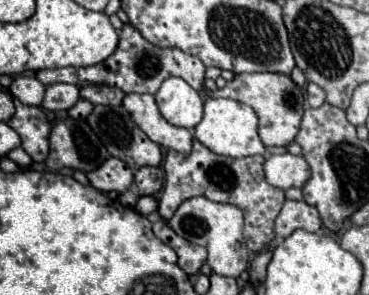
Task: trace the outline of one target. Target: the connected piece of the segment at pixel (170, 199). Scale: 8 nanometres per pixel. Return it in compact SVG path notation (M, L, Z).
M194 139L190 155L184 155L178 151L166 153L166 161L164 161L166 185L164 185L164 191L160 195L158 213L162 219L170 219L182 201L190 199L190 197L198 197L198 195L202 195L210 201L216 201L216 203L236 205L244 211L246 245L250 251L260 253L272 245L272 241L276 237L274 235L274 219L286 201L282 189L268 185L262 167L264 167L262 155L232 159L232 157L212 153L198 139Z

